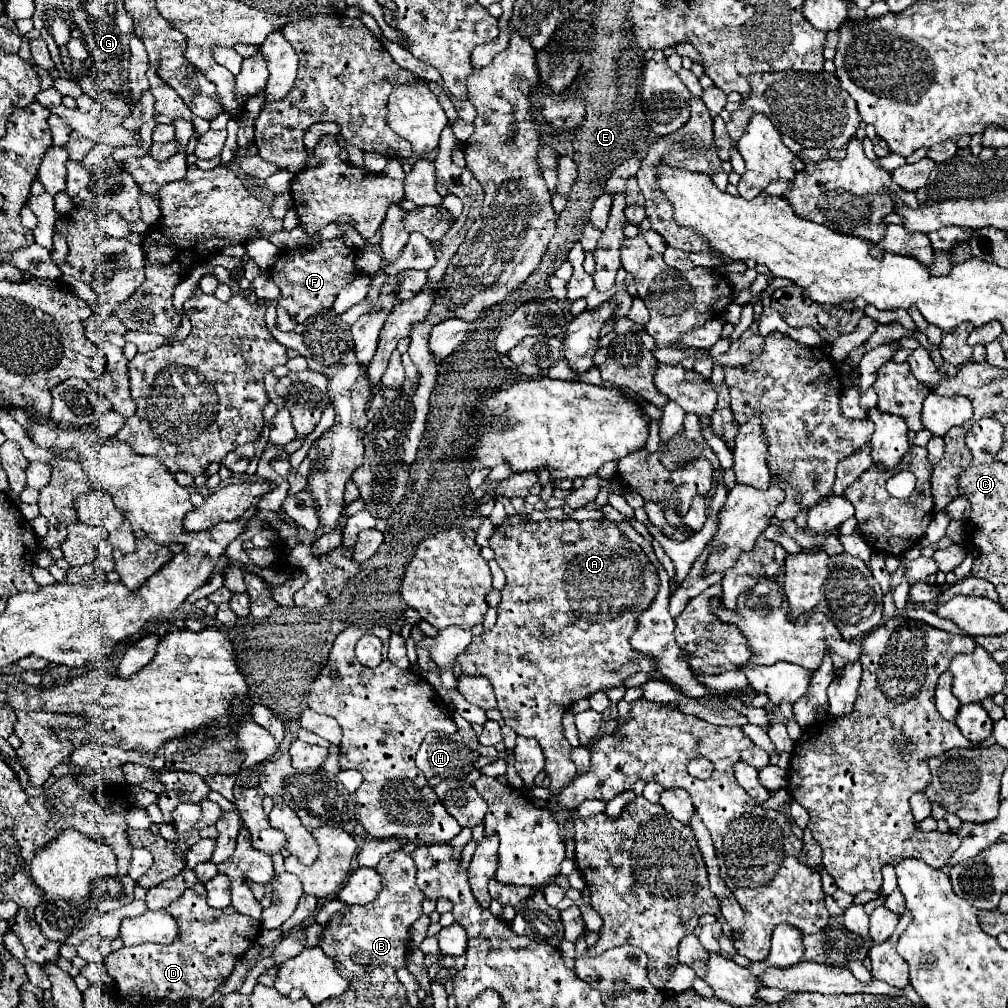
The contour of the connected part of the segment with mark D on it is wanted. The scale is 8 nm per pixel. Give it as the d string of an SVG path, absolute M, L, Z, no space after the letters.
M203 883L193 885L177 901L163 907L171 917L175 917L179 935L169 945L143 943L135 947L123 947L113 951L105 959L105 967L115 981L117 995L129 1003L147 1003L147 997L169 997L171 1001L181 999L209 999L219 985L233 971L235 963L245 955L245 951L257 939L261 923L235 913L233 907L211 909L205 899Z

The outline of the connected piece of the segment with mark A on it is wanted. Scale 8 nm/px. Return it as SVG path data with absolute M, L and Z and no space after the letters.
M507 515L499 527L495 527L489 547L495 553L495 561L503 569L507 583L501 591L499 617L493 629L483 631L467 645L467 649L455 657L461 665L461 673L469 677L489 677L497 707L505 723L525 737L539 741L547 761L545 773L551 777L551 795L567 785L577 773L569 759L571 745L563 737L561 717L577 699L587 699L597 691L607 691L625 683L633 673L651 673L655 659L631 649L631 635L639 625L639 613L651 607L659 591L659 577L655 565L633 545L615 525L603 521L521 521Z

